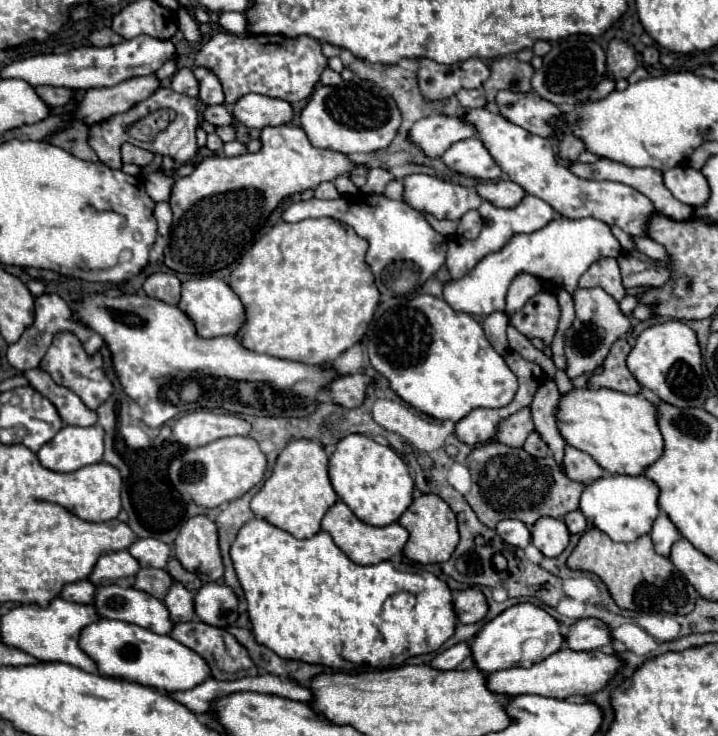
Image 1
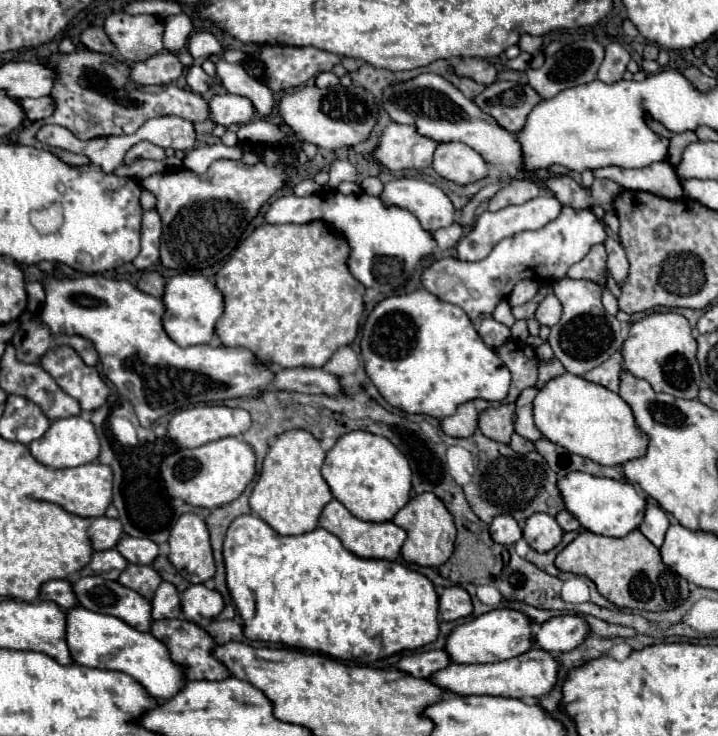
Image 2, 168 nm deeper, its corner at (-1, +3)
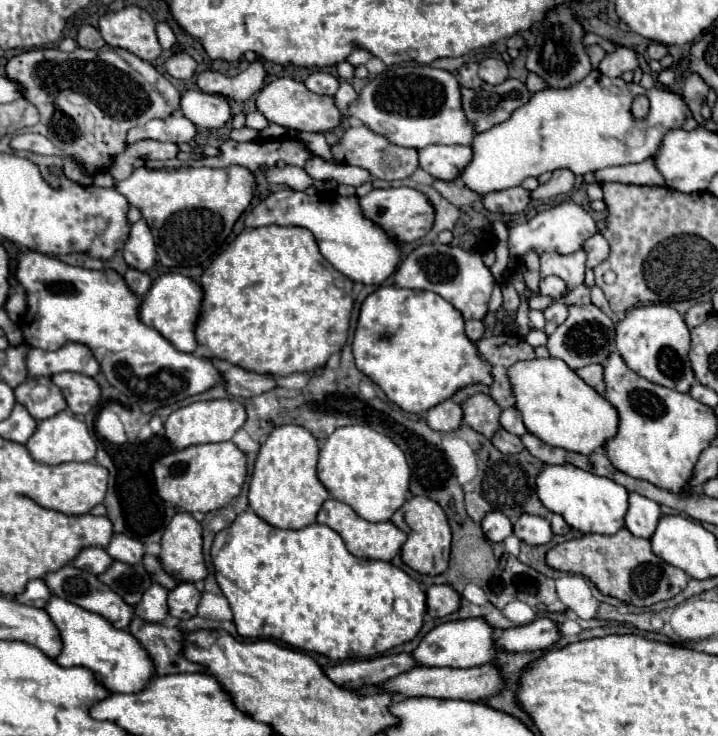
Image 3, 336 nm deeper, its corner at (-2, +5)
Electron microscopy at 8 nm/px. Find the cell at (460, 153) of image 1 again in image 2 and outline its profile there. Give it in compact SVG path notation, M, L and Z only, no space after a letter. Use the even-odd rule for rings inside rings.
M439 143L433 159L433 169L457 185L467 185L487 175L483 157L463 143Z

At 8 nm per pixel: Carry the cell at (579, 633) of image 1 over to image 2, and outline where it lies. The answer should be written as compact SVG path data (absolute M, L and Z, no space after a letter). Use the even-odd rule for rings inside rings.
M579 615L551 617L533 631L533 643L547 653L563 653L575 649L589 633L587 623Z

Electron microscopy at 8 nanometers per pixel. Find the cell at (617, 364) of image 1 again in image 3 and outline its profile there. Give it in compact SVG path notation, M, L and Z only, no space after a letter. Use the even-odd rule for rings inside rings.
M588 365L582 367L580 371L576 371L590 387L594 387L598 393L606 391L606 383L604 383L604 367L602 365Z

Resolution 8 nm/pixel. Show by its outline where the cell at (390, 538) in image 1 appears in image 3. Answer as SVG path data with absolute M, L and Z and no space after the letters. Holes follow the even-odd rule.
M328 499L324 501L322 509L318 511L318 523L328 525L330 529L334 529L346 543L348 551L356 557L366 557L366 559L380 559L380 561L392 561L392 557L396 557L406 541L404 531L400 531L392 521L384 521L384 523L372 523L362 519L360 515L354 513L352 507L348 507L346 503L338 501L338 499Z

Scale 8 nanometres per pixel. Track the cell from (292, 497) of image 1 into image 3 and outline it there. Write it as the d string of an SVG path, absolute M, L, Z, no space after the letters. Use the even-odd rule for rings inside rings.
M282 425L270 433L266 443L260 445L248 493L250 507L260 519L274 527L292 531L304 529L316 521L322 503L330 497L316 475L318 451L318 441L304 427Z

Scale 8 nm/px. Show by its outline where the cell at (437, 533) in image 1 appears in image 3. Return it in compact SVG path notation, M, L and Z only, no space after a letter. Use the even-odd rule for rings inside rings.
M426 495L410 497L394 515L392 523L402 529L408 535L408 541L402 545L402 559L408 567L416 569L418 573L426 575L440 575L448 567L448 555L450 555L450 541L452 541L452 531L446 519L446 513L442 507L432 501Z

